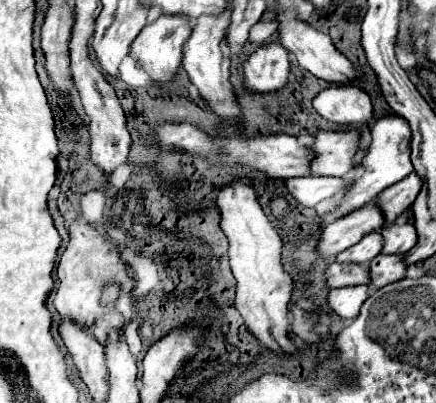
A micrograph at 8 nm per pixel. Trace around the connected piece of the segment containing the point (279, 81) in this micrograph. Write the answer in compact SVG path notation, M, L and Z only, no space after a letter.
M277 43L261 45L245 65L247 93L275 93L287 85L289 53Z

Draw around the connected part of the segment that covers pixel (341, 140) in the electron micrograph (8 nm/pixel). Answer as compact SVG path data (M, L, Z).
M317 131L313 141L311 175L343 177L353 169L353 155L359 145L357 131Z

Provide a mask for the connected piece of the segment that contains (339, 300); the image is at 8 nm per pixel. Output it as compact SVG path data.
M355 285L329 291L327 303L329 309L341 319L353 319L359 315L359 309L367 297L369 297L369 285Z

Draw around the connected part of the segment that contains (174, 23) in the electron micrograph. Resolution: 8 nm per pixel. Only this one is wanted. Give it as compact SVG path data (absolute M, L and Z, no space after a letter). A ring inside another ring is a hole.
M159 17L153 23L147 23L131 45L131 57L135 63L147 71L153 83L169 83L177 77L177 69L183 57L183 41L187 41L191 33L191 25L185 17Z

